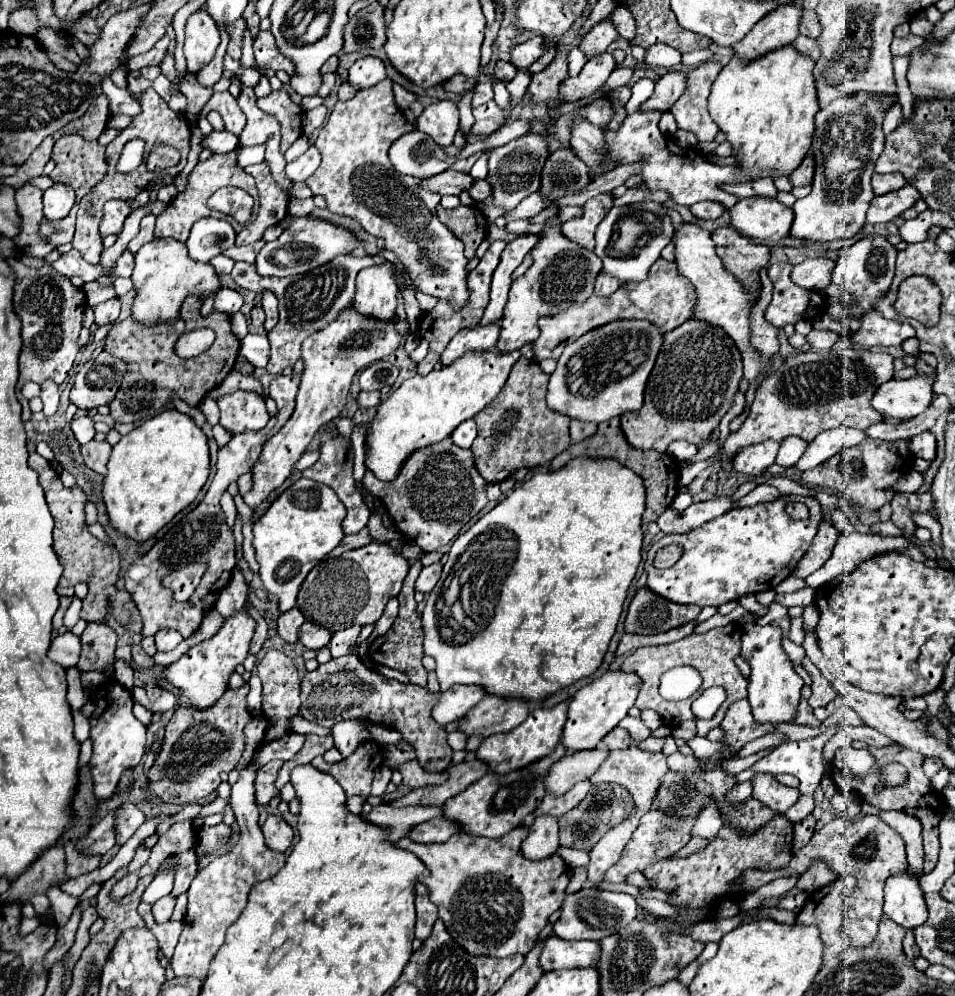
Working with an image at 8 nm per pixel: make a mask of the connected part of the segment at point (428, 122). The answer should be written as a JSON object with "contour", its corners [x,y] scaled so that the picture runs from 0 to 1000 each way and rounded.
{"contour":[[[459,100],[444,108],[436,122],[440,133],[450,135],[461,147],[469,147],[480,131],[480,106],[475,100]]]}

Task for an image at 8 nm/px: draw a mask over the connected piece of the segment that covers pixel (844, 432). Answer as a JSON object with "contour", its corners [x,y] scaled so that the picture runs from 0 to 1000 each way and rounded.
{"contour":[[[871,430],[863,436],[859,436],[857,440],[852,440],[846,446],[846,452],[842,454],[842,458],[838,460],[838,464],[834,466],[838,474],[848,472],[850,468],[857,468],[861,464],[865,464],[867,460],[875,458],[880,452],[890,450],[890,448],[898,448],[901,444],[905,444],[909,438],[903,432],[894,432],[894,430]]]}

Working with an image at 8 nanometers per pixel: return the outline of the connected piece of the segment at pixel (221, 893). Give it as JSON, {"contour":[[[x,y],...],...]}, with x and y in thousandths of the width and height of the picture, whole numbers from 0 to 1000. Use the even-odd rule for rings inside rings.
{"contour":[[[264,765],[253,773],[251,781],[247,787],[243,787],[243,811],[247,813],[247,823],[251,827],[251,833],[253,833],[253,839],[249,843],[249,847],[239,853],[237,857],[224,861],[220,867],[216,867],[207,878],[205,882],[201,884],[199,892],[197,892],[197,916],[193,920],[193,934],[188,938],[188,946],[182,954],[182,960],[178,964],[178,970],[182,974],[184,980],[203,980],[207,984],[214,984],[218,980],[218,974],[220,974],[220,966],[224,964],[226,956],[230,954],[230,950],[235,948],[235,942],[237,942],[237,934],[251,922],[251,918],[255,916],[258,908],[260,908],[260,898],[262,894],[268,890],[268,886],[274,886],[279,882],[285,882],[293,876],[293,871],[297,869],[299,865],[299,859],[297,855],[289,855],[285,851],[279,849],[276,845],[276,839],[274,839],[274,833],[270,829],[270,807],[266,803],[266,781],[268,781],[268,773],[264,769]]]}

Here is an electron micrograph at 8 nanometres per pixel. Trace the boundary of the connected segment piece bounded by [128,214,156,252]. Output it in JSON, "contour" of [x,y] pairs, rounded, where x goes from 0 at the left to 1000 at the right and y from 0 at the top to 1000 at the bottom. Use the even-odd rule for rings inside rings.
{"contour":[[[161,215],[149,219],[149,223],[147,223],[147,235],[134,245],[134,251],[145,253],[147,247],[151,247],[153,243],[161,241],[161,225],[163,225],[163,217],[161,217]]]}

